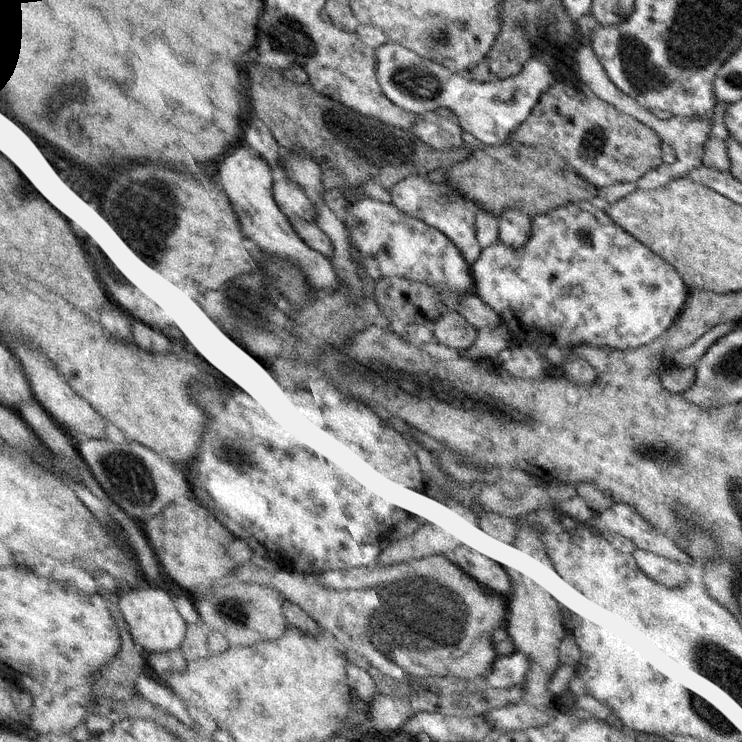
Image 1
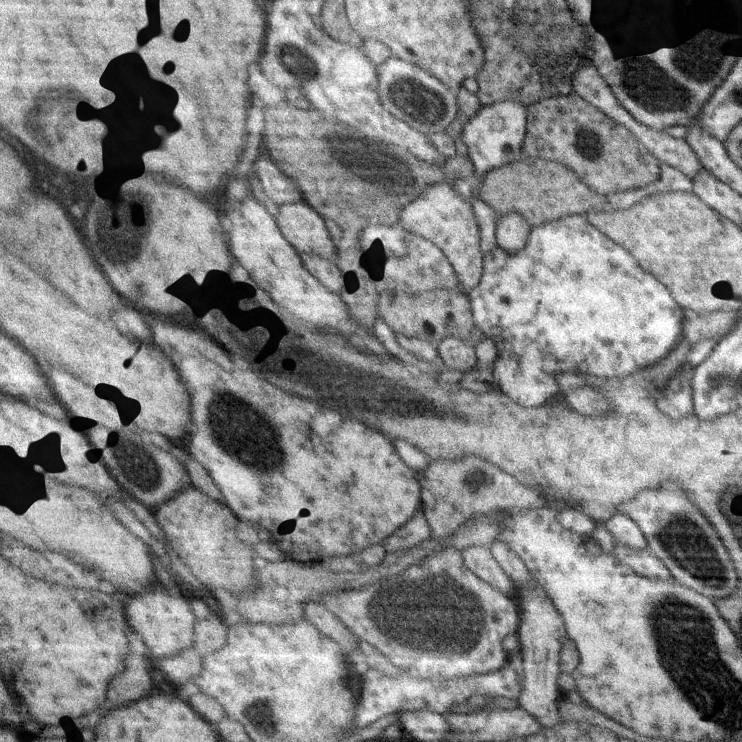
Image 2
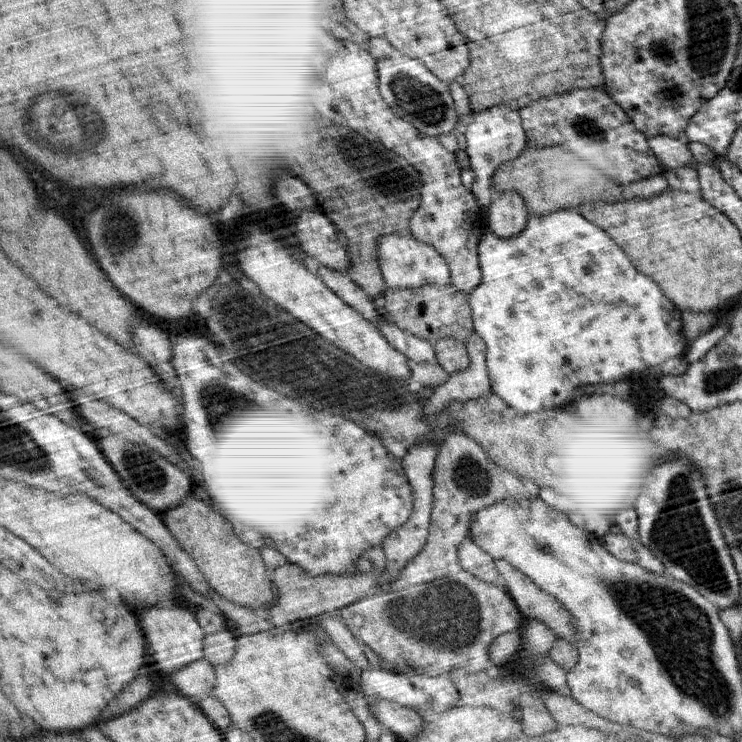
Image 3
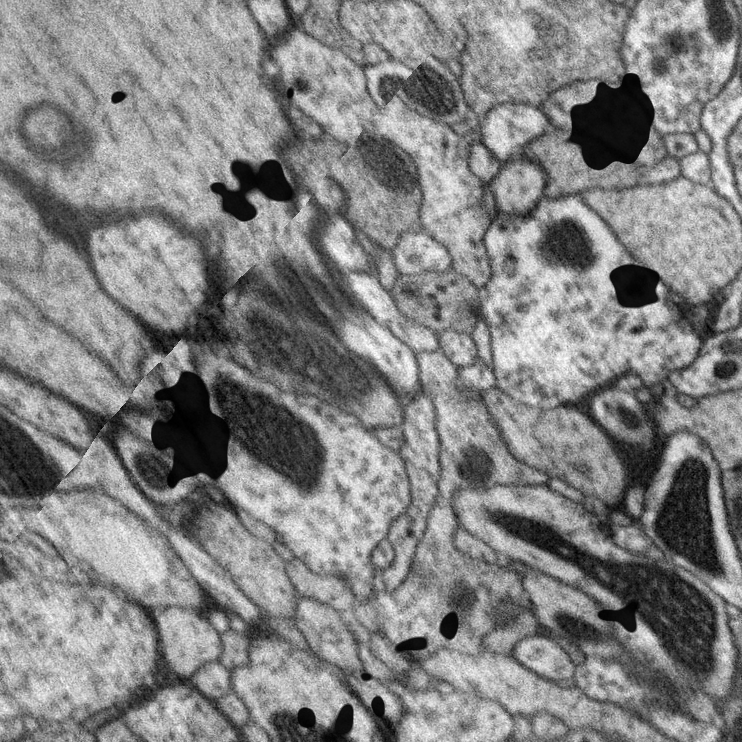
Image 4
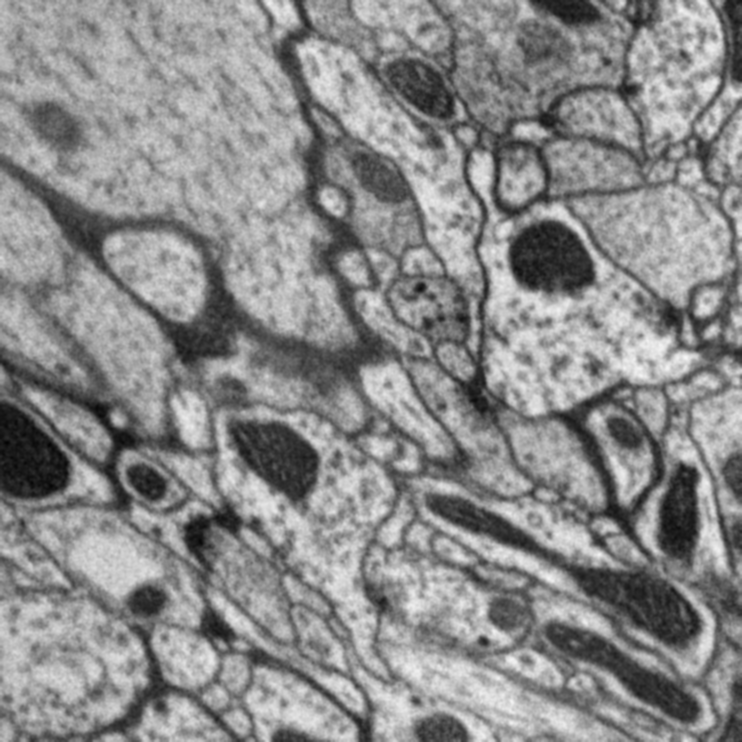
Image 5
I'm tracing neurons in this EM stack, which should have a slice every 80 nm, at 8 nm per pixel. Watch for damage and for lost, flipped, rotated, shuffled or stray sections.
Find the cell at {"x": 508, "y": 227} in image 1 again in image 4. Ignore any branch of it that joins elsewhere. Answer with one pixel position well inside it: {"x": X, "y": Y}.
{"x": 520, "y": 186}

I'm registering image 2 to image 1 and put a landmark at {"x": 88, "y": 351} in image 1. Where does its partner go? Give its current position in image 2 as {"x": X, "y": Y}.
{"x": 90, "y": 334}

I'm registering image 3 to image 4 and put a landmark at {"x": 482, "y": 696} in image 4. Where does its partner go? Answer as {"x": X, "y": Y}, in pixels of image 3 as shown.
{"x": 475, "y": 705}

